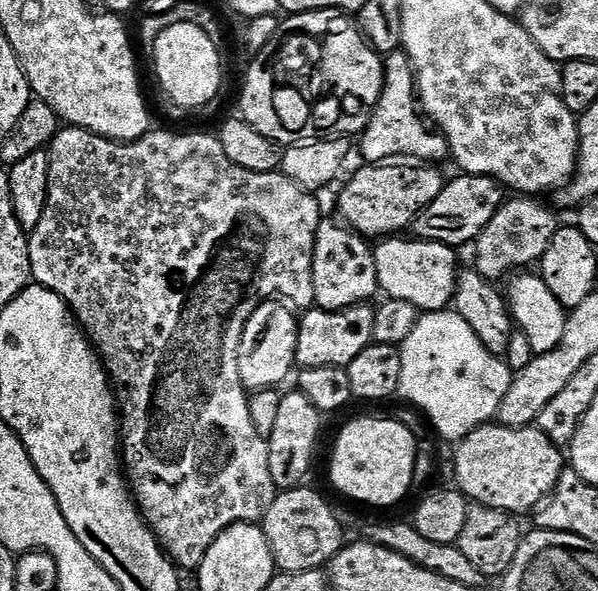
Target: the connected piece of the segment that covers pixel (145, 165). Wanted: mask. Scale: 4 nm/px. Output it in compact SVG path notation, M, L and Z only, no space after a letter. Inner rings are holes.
M66 126L48 146L48 155L48 198L40 222L28 236L33 283L52 290L66 303L87 340L94 345L101 363L106 365L106 374L120 405L120 456L124 461L124 475L136 497L138 511L175 565L182 570L196 570L204 562L208 546L216 542L221 532L233 524L260 522L280 491L272 482L272 466L268 466L270 441L257 432L249 412L250 396L240 378L240 342L248 318L252 318L263 300L285 298L302 310L314 304L314 247L316 230L322 225L324 213L313 191L301 188L281 171L253 172L236 166L236 162L224 154L224 146L220 146L217 135L211 133L209 136L206 132L151 130L138 140L123 142Z

